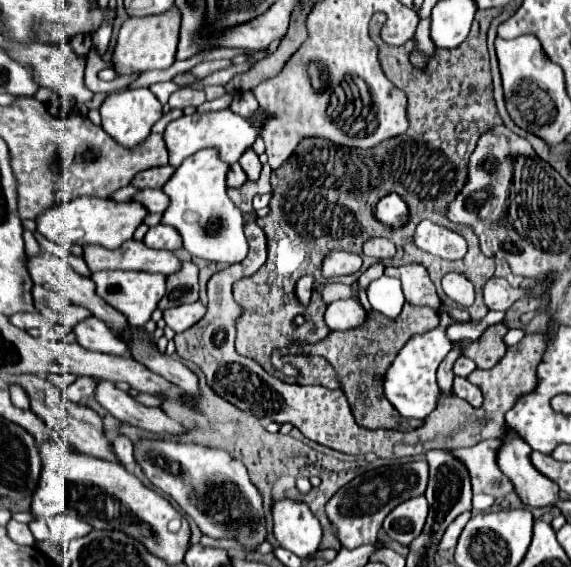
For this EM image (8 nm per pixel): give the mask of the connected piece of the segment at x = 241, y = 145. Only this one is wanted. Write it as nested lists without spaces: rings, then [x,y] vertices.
[[[230,108],[218,110],[218,112],[202,112],[202,114],[194,112],[194,114],[182,116],[174,122],[170,122],[164,130],[164,140],[168,146],[168,154],[170,154],[170,164],[178,168],[184,158],[192,156],[194,152],[198,152],[202,148],[210,148],[210,146],[216,146],[220,150],[220,158],[224,162],[234,164],[248,148],[252,148],[256,138],[262,134],[262,126],[268,122],[268,118],[270,118],[270,114],[264,112],[264,108],[258,108],[248,118],[232,112]]]

